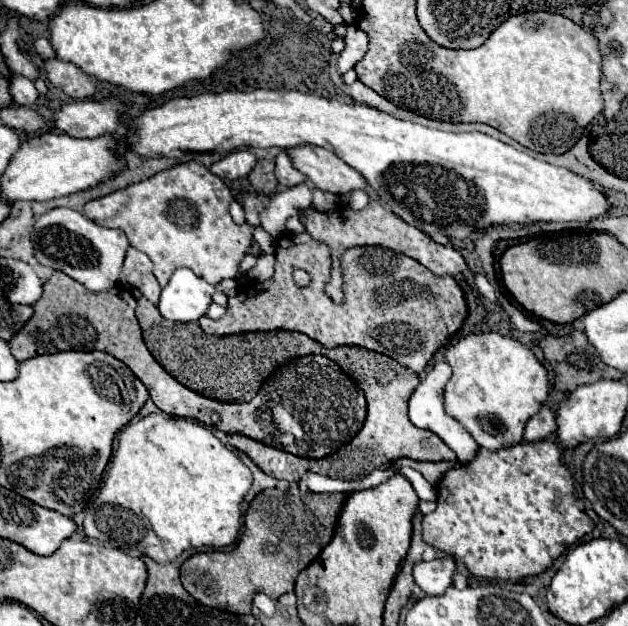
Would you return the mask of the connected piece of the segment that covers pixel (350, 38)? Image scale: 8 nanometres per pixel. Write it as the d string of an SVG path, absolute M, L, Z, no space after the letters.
M350 24L346 28L344 42L346 42L346 48L338 60L338 72L340 74L348 72L350 68L354 68L354 64L358 60L362 60L362 56L366 54L366 48L368 48L368 34L362 32L362 28L358 28L356 24Z

